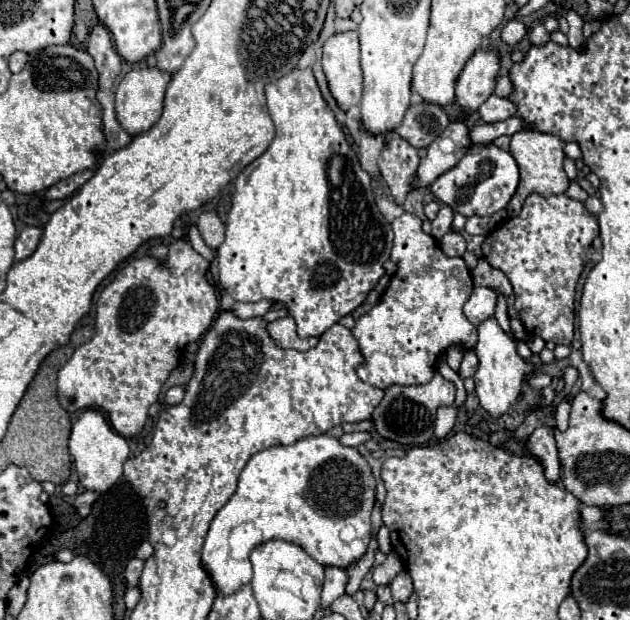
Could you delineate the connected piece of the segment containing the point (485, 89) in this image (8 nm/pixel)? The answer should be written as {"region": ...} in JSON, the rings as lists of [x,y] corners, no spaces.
{"region":[[[479,48],[467,60],[455,86],[457,106],[463,110],[463,114],[477,110],[493,94],[499,66],[499,52],[493,48]]]}

